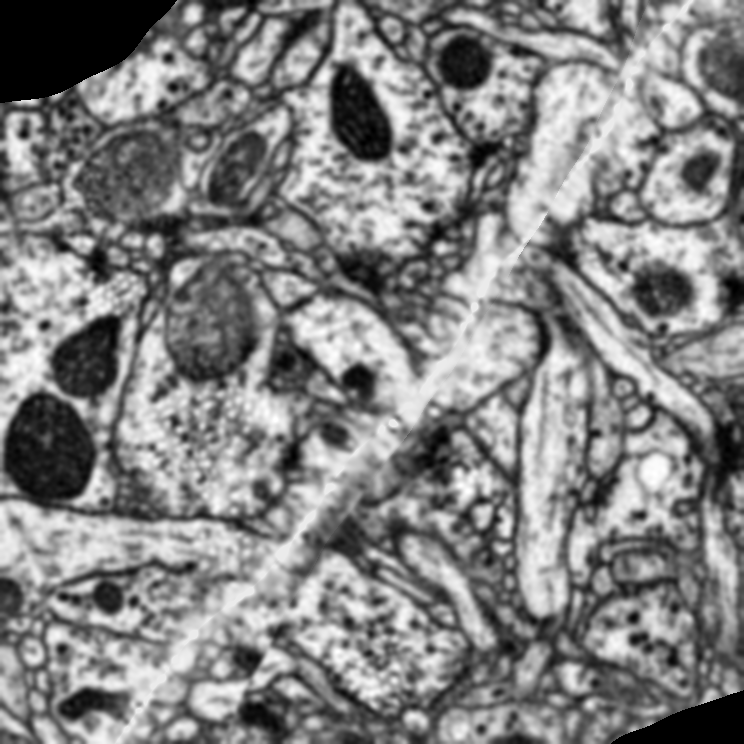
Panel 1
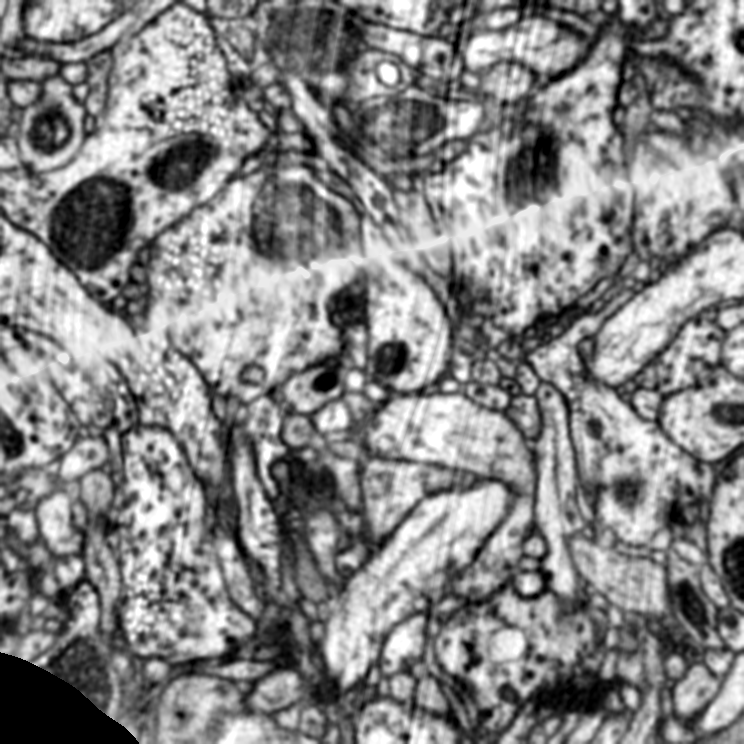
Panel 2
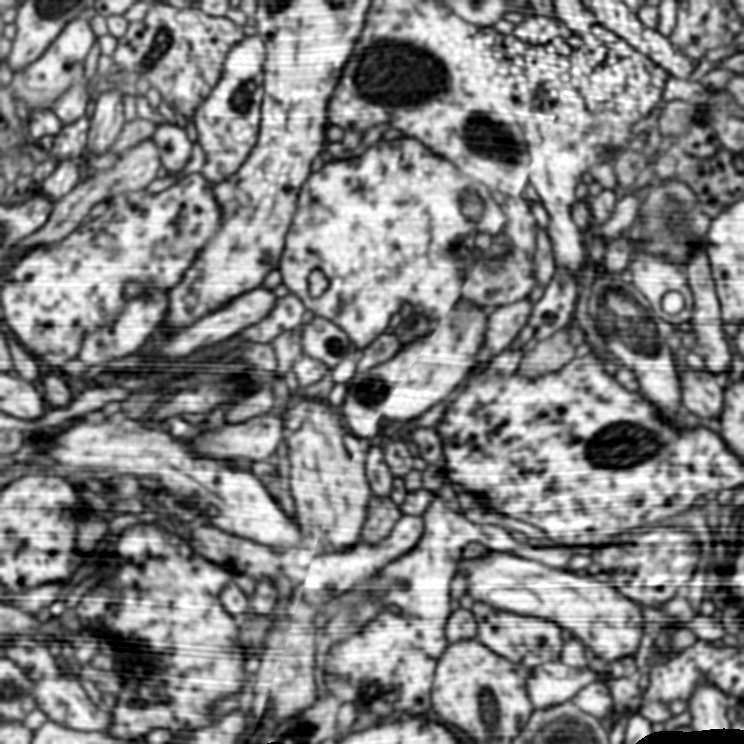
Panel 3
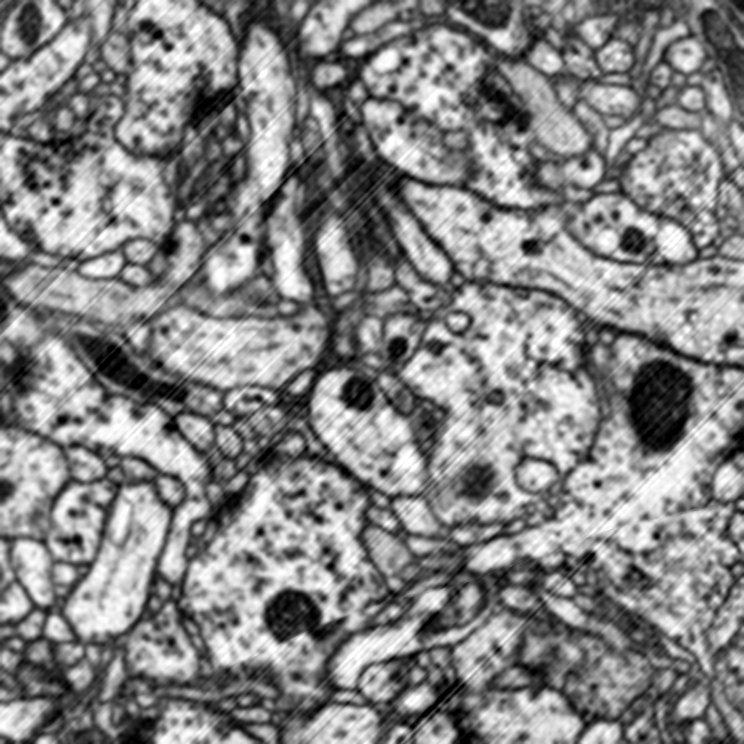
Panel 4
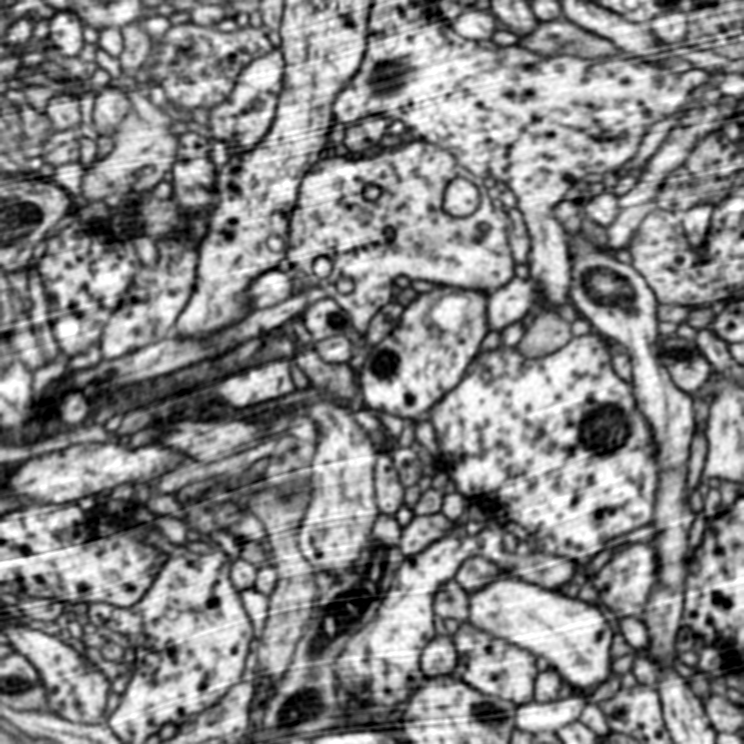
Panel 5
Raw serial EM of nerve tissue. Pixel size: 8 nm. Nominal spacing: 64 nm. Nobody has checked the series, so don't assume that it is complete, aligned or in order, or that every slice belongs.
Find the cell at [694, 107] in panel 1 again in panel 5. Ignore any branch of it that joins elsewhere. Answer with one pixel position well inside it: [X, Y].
[539, 716]

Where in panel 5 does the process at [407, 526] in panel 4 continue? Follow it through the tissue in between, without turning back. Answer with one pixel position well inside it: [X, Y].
[509, 306]

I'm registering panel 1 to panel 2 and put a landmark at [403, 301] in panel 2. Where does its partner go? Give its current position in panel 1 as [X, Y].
[320, 319]

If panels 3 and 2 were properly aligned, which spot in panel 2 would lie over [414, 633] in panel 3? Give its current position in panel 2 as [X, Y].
[637, 447]

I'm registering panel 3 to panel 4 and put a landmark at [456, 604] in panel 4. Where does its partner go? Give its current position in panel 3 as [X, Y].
[622, 316]

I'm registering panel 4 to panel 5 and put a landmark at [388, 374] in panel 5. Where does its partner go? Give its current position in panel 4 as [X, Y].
[349, 399]

